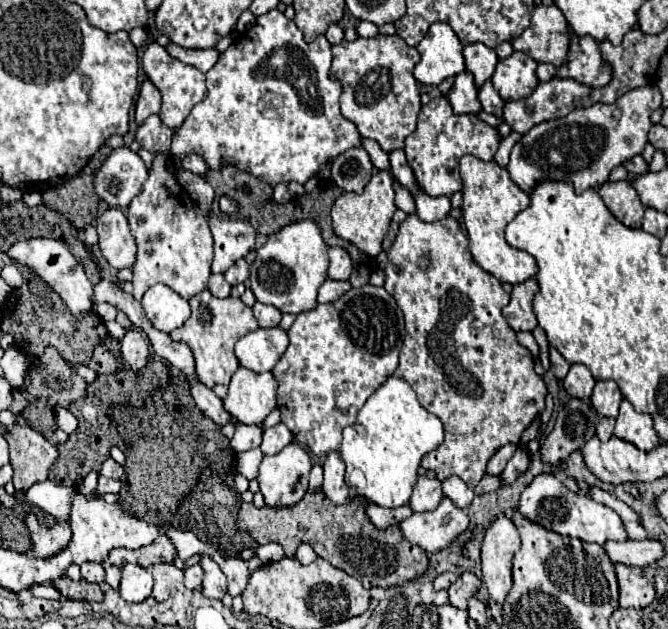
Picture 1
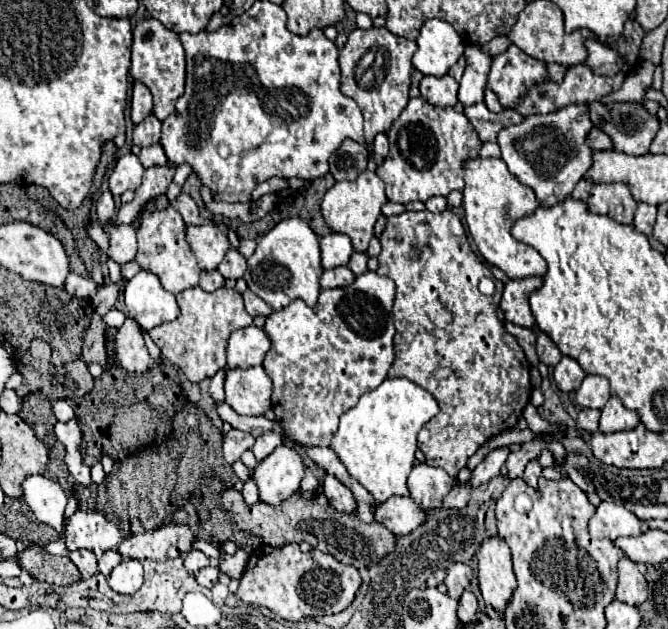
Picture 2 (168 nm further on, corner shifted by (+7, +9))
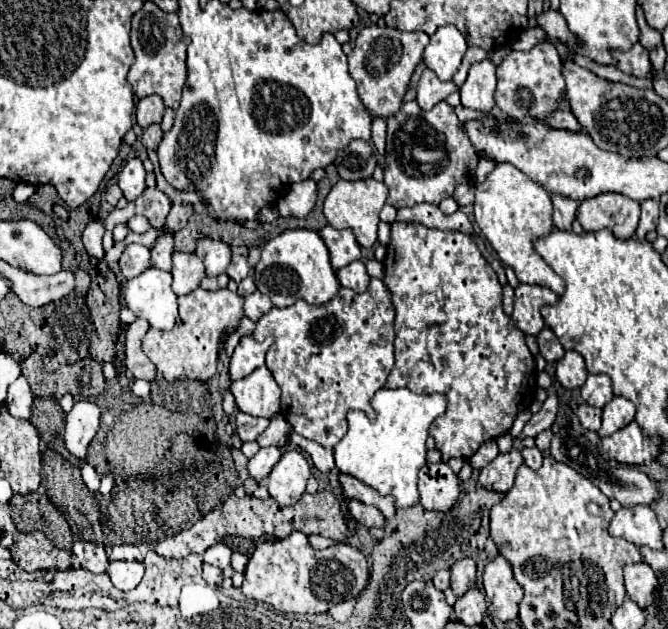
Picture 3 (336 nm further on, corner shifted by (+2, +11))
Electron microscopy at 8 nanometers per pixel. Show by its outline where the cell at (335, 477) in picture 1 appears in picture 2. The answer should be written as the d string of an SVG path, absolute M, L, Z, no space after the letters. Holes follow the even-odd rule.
M325 476L325 482L323 482L323 492L327 496L327 500L331 502L331 506L339 512L355 512L355 498L353 498L353 492L343 486L335 476Z

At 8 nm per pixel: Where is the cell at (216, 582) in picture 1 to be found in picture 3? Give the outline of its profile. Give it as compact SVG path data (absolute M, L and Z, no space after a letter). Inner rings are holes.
M204 564L204 572L202 572L202 578L210 584L210 586L220 586L222 584L222 570L216 568L216 566L210 566L210 564Z

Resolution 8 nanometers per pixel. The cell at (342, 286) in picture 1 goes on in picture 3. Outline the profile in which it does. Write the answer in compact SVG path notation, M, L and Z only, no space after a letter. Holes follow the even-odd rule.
M360 260L336 270L336 276L338 276L340 286L356 290L356 292L364 292L364 288L368 286L368 280L370 280L370 276L366 274L364 262L360 262Z

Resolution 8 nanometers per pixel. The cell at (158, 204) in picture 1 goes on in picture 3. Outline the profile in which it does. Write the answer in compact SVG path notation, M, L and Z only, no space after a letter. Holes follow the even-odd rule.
M174 252L172 254L172 290L182 296L200 286L200 280L206 276L204 274L204 264L196 254L188 252Z

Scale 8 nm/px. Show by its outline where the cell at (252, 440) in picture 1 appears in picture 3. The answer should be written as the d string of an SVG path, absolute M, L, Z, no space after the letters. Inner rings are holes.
M276 416L276 418L272 418L270 426L256 438L256 442L258 442L260 446L272 446L272 444L284 446L284 442L286 442L290 430L292 430L290 424L288 424L284 418Z

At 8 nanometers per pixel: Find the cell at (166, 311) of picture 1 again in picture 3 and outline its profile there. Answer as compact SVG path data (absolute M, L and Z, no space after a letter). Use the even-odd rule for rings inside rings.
M148 268L124 284L126 306L138 318L148 320L152 328L172 330L178 316L178 302L170 284L170 272Z

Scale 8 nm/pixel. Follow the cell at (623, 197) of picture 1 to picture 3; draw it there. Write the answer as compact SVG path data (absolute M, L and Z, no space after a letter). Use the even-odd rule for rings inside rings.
M606 192L582 200L576 216L586 232L610 228L616 238L632 238L640 218L640 204L624 194Z

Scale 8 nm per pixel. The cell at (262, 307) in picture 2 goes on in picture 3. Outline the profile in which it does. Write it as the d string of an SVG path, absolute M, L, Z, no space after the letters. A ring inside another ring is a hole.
M254 292L254 294L250 294L248 298L246 298L246 302L244 302L244 314L250 318L250 320L260 320L266 312L270 312L270 308L272 308L272 302L270 302L270 298L266 296L266 294L262 294L262 292Z

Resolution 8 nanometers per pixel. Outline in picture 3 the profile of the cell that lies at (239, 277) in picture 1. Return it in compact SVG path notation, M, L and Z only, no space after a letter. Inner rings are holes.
M234 254L234 256L232 256L232 262L228 264L228 270L226 270L226 274L228 274L232 280L236 280L236 282L244 280L244 278L250 274L250 266L248 266L248 260L246 260L246 256Z

